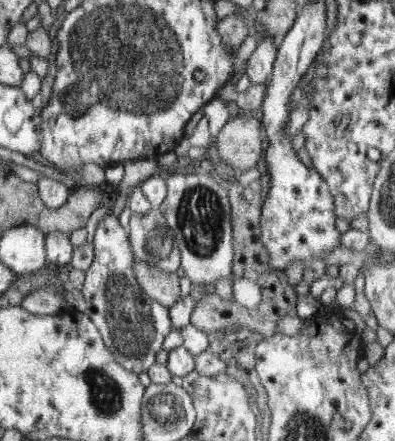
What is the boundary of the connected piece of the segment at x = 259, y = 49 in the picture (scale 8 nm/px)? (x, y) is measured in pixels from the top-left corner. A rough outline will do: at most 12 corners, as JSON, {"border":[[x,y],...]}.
{"border":[[268,34],[245,69],[252,85],[270,78],[279,44]]}

